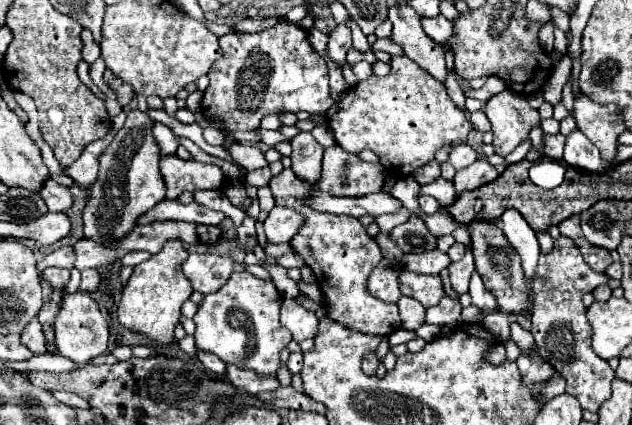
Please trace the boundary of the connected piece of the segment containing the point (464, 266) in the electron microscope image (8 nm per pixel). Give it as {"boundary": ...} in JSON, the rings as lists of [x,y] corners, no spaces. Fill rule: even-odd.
{"boundary":[[[467,250],[465,256],[463,256],[459,262],[453,262],[453,264],[449,266],[451,286],[453,286],[455,292],[459,292],[459,294],[467,292],[467,288],[469,288],[469,278],[471,278],[473,270],[475,270],[475,264],[473,264],[473,254],[471,254],[471,250]]]}

